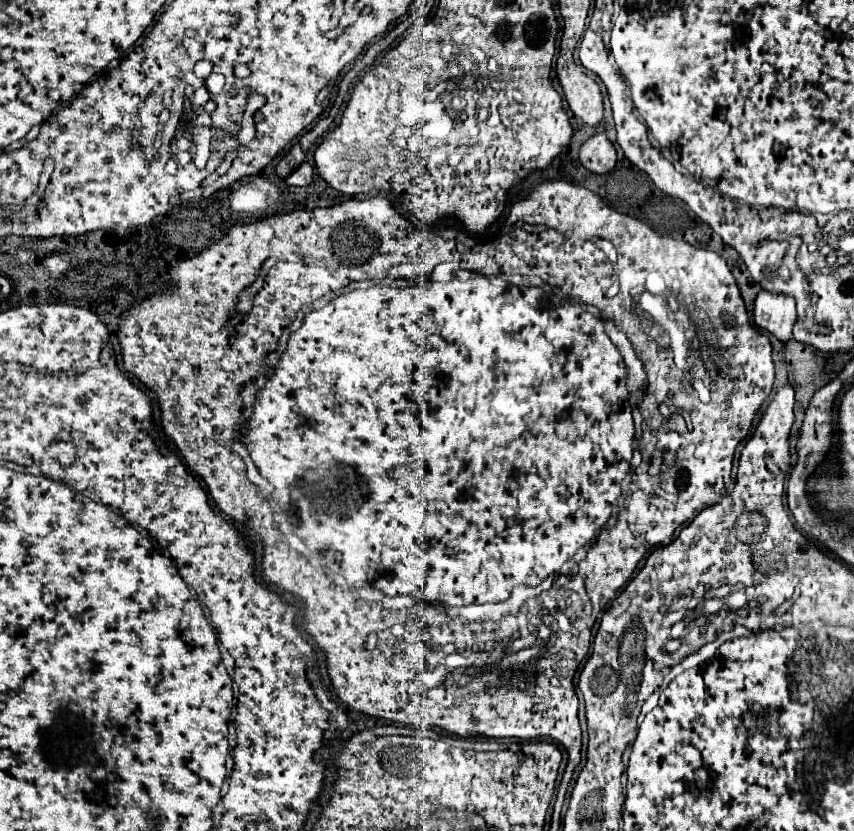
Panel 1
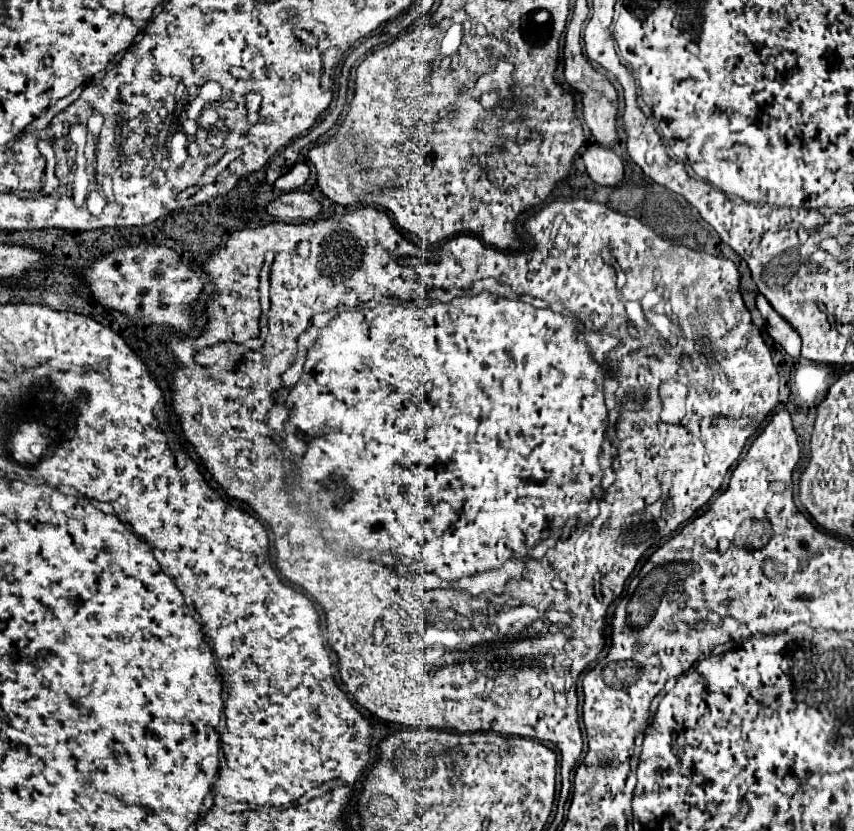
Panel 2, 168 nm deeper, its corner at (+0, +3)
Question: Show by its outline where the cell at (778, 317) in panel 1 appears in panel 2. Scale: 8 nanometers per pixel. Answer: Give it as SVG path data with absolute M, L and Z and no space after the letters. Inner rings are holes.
M757 295L757 309L765 319L765 329L767 333L791 355L791 357L799 357L799 347L801 347L801 337L799 333L783 319L779 317L779 313L771 307L771 303L763 297Z

